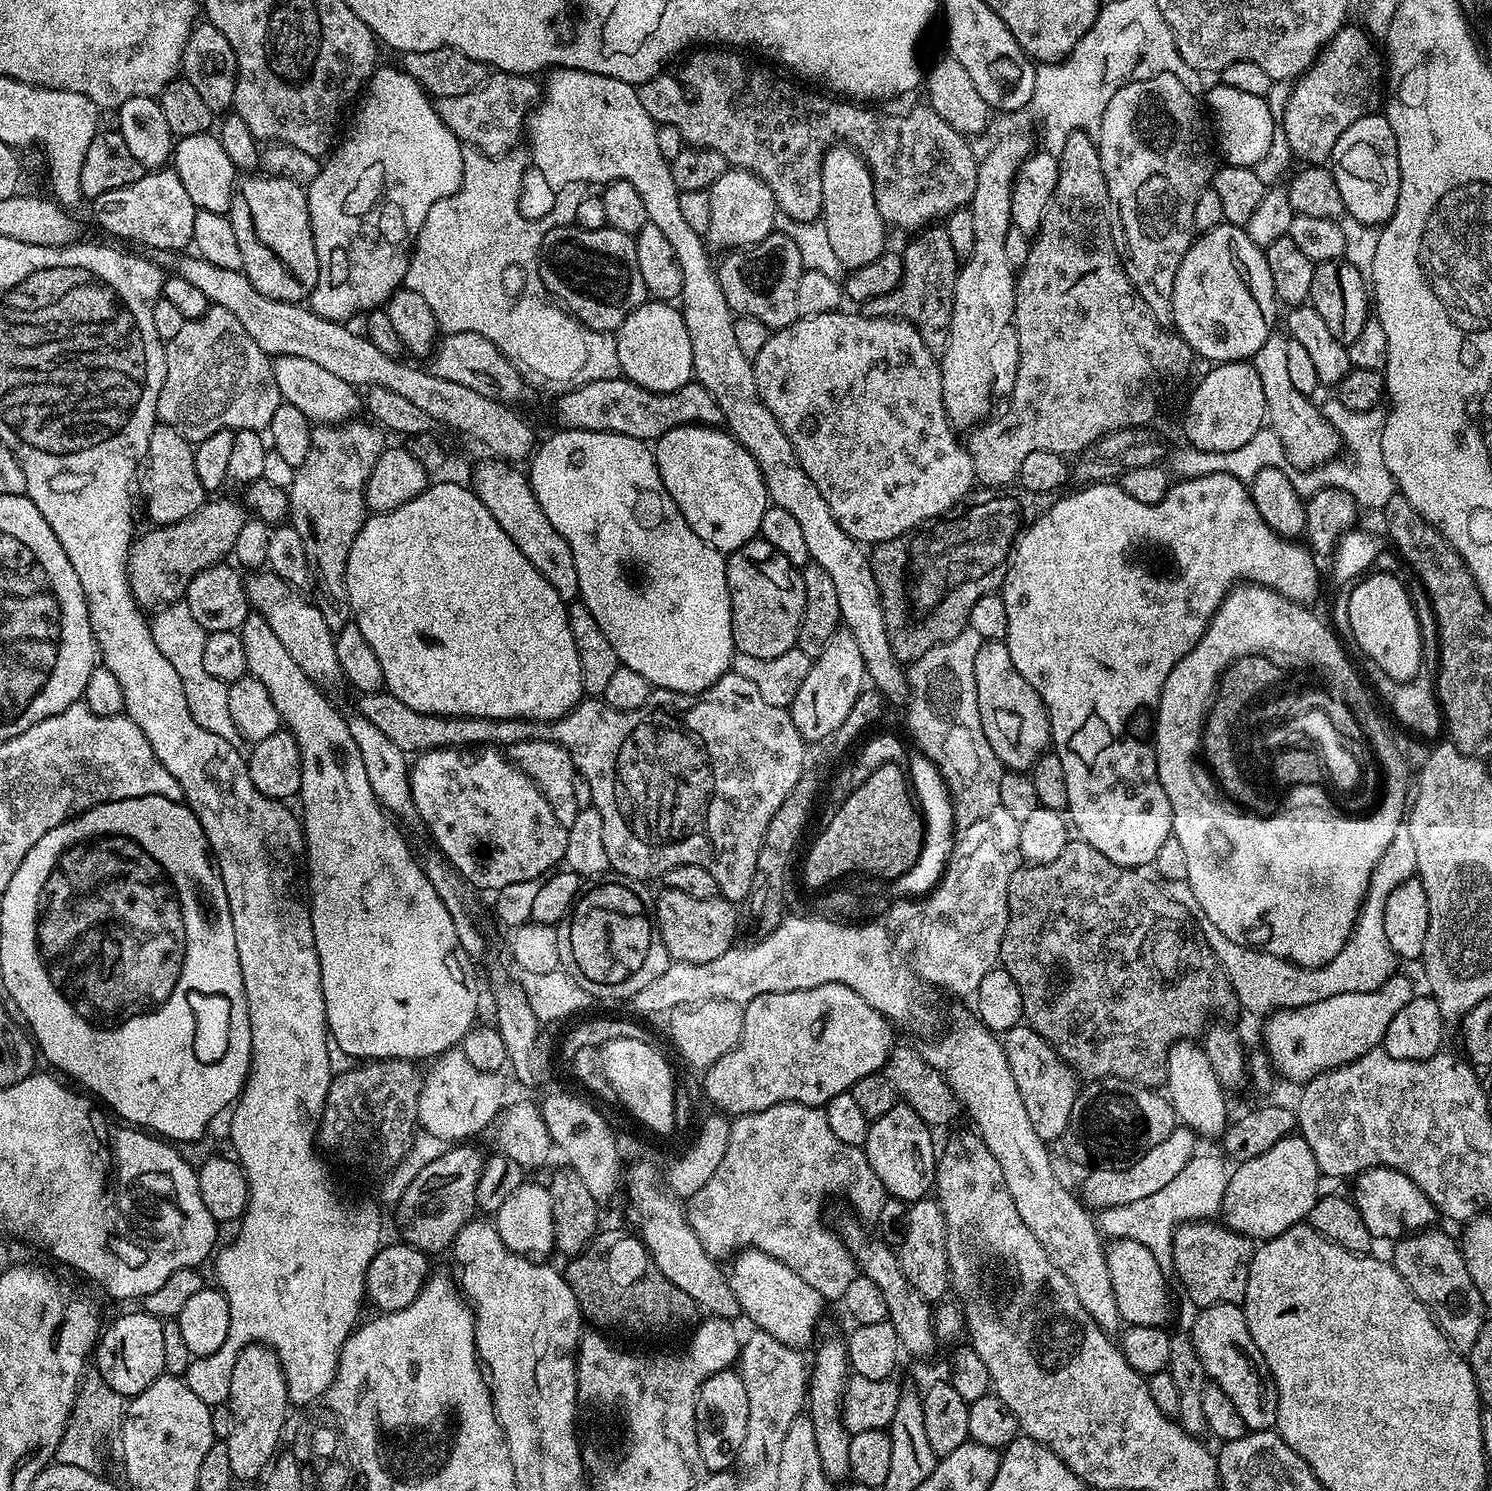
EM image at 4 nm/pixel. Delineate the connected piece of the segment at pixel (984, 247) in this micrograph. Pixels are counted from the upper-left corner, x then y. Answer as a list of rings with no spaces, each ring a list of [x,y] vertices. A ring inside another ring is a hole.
[[[1012,132],[1009,136],[1002,137],[985,156],[982,156],[978,164],[978,182],[970,205],[974,214],[974,250],[959,265],[956,274],[948,344],[938,360],[946,414],[953,429],[956,430],[961,430],[960,428],[971,430],[989,419],[993,411],[992,399],[995,396],[1007,397],[1016,381],[1016,371],[1020,365],[1020,347],[1014,323],[1017,273],[1006,258],[1006,234],[1013,228],[1010,214],[1012,183],[1016,180],[1016,172],[1020,169],[1020,165],[1032,155],[1033,151],[1034,145],[1026,133]]]

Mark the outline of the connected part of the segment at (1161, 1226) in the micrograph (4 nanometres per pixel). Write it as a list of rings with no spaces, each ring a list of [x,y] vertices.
[[[1192,1156],[1190,1162],[1186,1162],[1186,1166],[1182,1166],[1182,1170],[1178,1170],[1178,1174],[1174,1174],[1174,1178],[1162,1186],[1162,1190],[1150,1194],[1150,1198],[1142,1198],[1139,1202],[1130,1202],[1126,1206],[1103,1209],[1098,1216],[1101,1233],[1105,1237],[1110,1236],[1108,1238],[1123,1238],[1140,1243],[1154,1256],[1160,1268],[1171,1269],[1172,1239],[1176,1229],[1182,1224],[1207,1221],[1224,1207],[1230,1168],[1217,1156]]]

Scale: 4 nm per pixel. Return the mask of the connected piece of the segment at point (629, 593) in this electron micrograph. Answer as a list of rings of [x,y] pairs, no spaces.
[[[556,430],[549,440],[541,439],[538,447],[530,457],[526,468],[528,484],[532,487],[534,498],[538,498],[538,506],[542,506],[542,514],[550,518],[550,526],[566,538],[570,550],[574,554],[574,566],[578,566],[579,599],[594,614],[594,622],[602,626],[602,634],[610,638],[610,646],[618,654],[621,665],[630,670],[638,670],[642,678],[646,678],[657,689],[669,692],[690,692],[699,694],[706,688],[711,688],[719,676],[725,675],[731,669],[734,649],[732,646],[732,603],[726,570],[728,562],[725,553],[719,552],[714,546],[702,542],[694,530],[682,518],[682,510],[670,498],[662,478],[658,474],[658,466],[653,449],[643,440],[635,440],[613,432],[577,432],[575,430]]]

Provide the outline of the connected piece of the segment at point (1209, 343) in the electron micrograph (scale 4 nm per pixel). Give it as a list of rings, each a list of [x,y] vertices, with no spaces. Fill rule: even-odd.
[[[1220,222],[1217,228],[1212,228],[1209,232],[1204,232],[1193,239],[1190,247],[1185,250],[1184,257],[1180,260],[1180,265],[1176,271],[1176,276],[1171,282],[1170,291],[1172,291],[1172,320],[1175,331],[1192,347],[1193,353],[1197,357],[1205,356],[1206,359],[1212,360],[1208,362],[1231,362],[1233,360],[1247,361],[1249,358],[1255,357],[1258,350],[1262,350],[1262,342],[1266,342],[1268,336],[1273,335],[1274,328],[1272,323],[1276,320],[1276,308],[1278,309],[1278,301],[1276,299],[1276,291],[1274,290],[1274,278],[1270,278],[1270,266],[1266,266],[1266,258],[1264,257],[1264,249],[1259,248],[1243,227]]]

